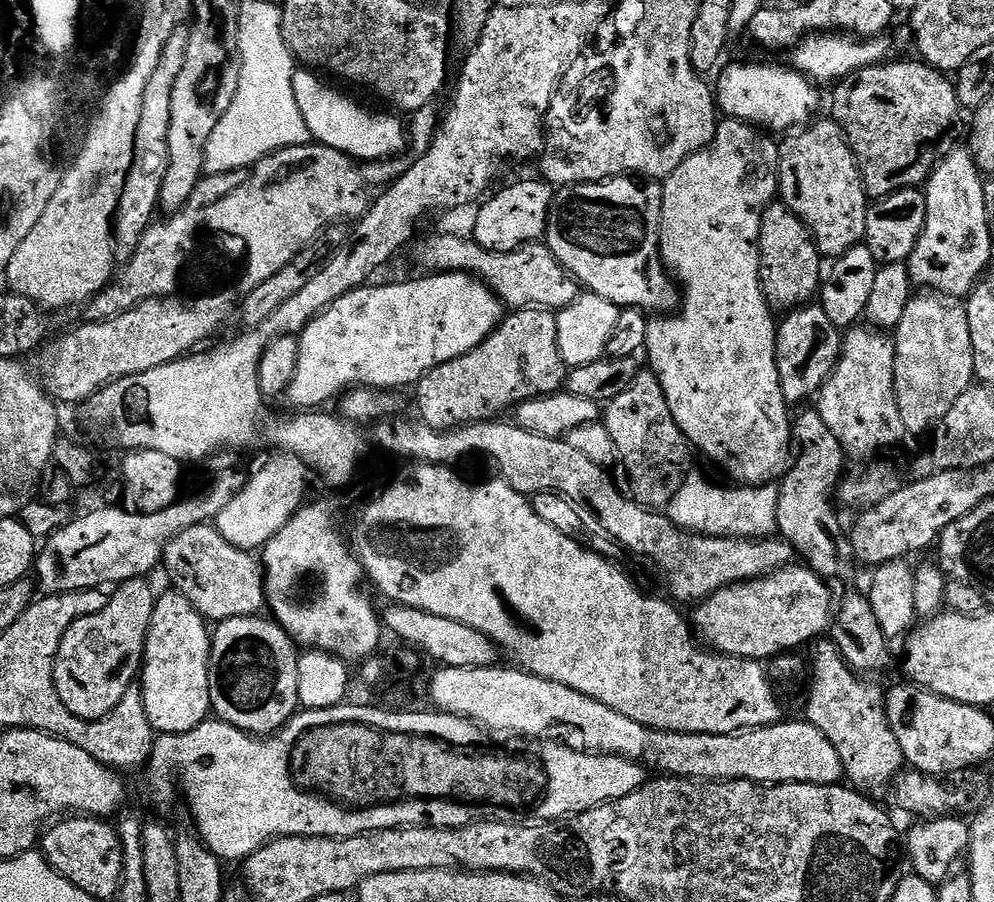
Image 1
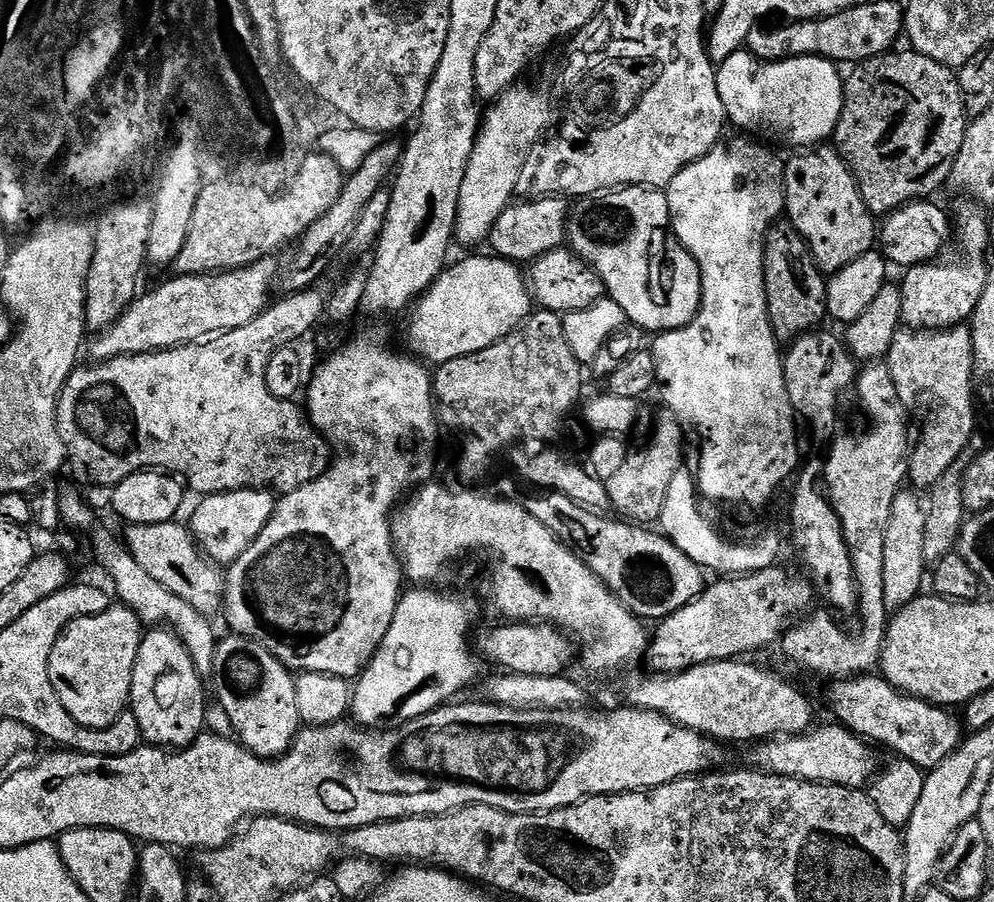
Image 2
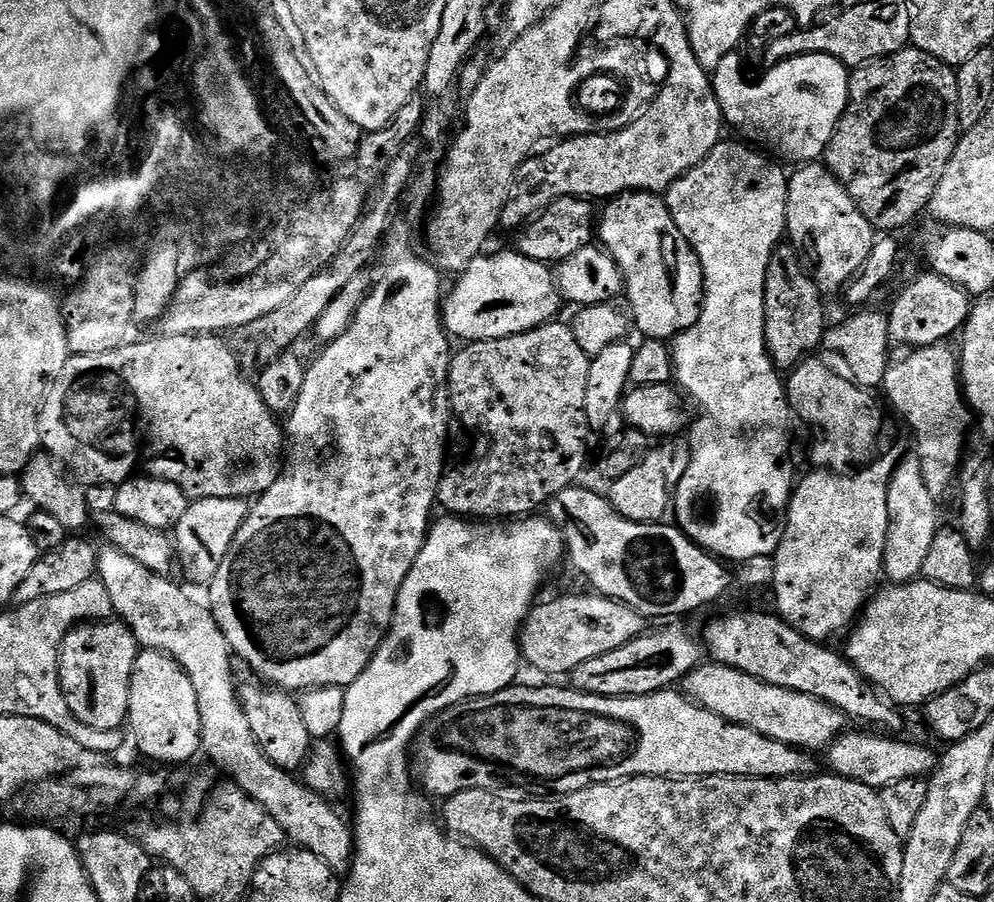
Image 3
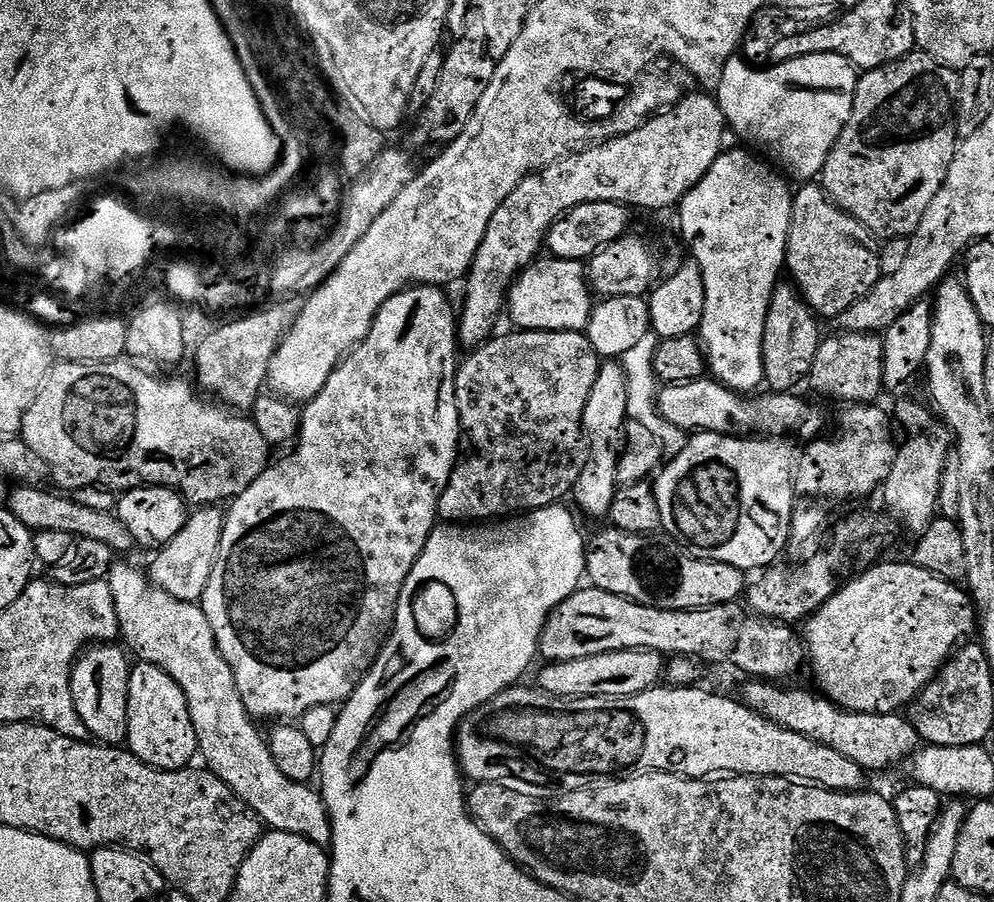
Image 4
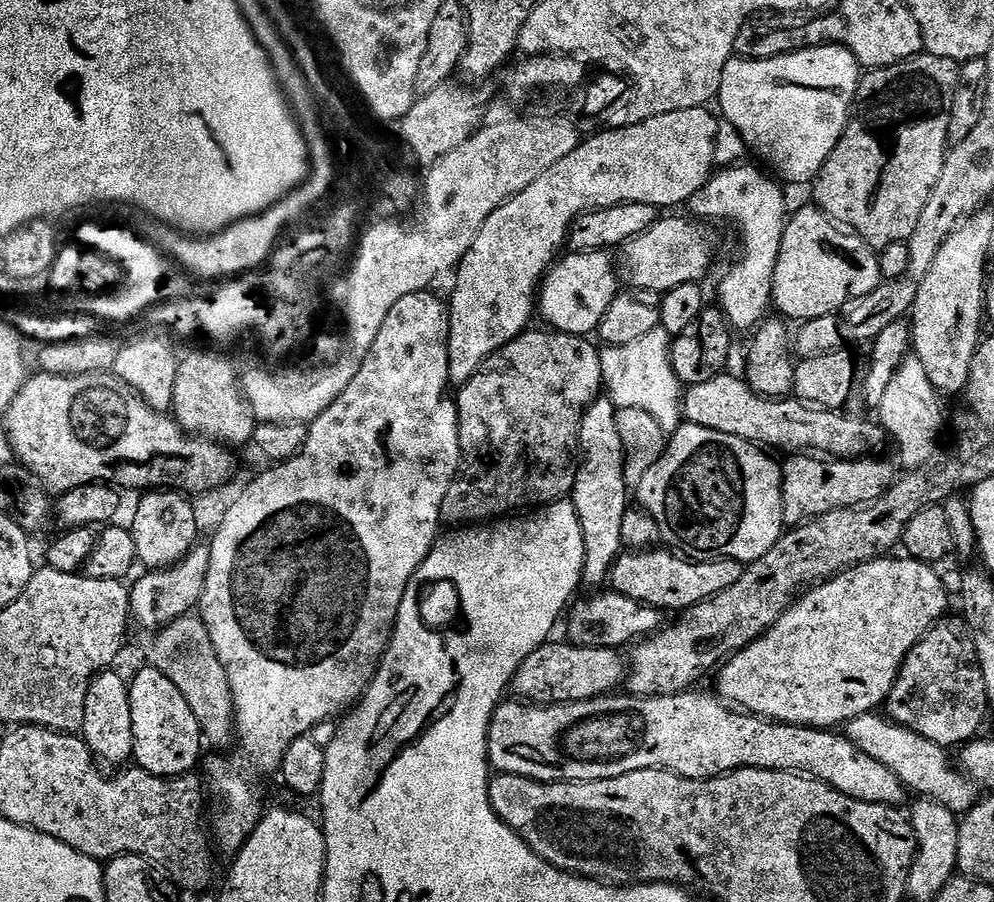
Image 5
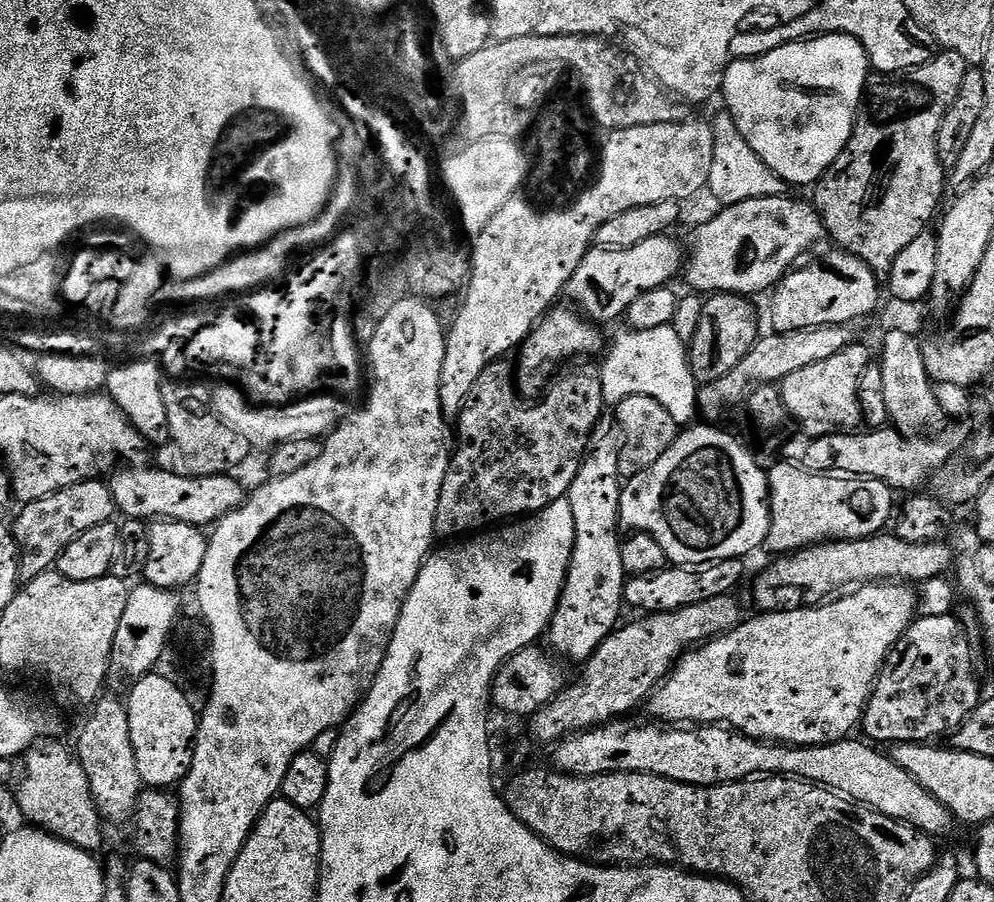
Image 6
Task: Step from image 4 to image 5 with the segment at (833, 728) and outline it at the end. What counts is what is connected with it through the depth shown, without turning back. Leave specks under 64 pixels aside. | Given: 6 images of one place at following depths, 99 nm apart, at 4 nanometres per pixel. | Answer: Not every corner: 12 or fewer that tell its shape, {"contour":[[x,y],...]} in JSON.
{"contour":[[880,714],[846,735],[905,789],[957,814],[978,786],[930,742]]}

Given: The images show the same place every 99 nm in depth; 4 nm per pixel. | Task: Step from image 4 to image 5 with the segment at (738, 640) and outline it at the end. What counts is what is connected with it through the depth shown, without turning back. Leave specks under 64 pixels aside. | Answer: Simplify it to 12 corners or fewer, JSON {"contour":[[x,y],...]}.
{"contour":[[621,592],[577,599],[566,616],[579,648],[620,650],[655,635],[665,613]]}

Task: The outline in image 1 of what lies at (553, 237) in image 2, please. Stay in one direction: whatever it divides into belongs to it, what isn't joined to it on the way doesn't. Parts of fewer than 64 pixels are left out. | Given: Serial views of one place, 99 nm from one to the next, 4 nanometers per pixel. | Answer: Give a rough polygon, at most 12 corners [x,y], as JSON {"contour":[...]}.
{"contour":[[520,180],[475,209],[487,252],[545,239],[554,188]]}

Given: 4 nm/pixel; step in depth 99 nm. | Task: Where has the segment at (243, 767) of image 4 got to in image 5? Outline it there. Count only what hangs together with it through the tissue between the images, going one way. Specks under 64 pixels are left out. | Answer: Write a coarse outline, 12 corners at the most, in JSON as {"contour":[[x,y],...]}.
{"contour":[[199,615],[155,633],[147,663],[212,750],[234,744],[226,670]]}

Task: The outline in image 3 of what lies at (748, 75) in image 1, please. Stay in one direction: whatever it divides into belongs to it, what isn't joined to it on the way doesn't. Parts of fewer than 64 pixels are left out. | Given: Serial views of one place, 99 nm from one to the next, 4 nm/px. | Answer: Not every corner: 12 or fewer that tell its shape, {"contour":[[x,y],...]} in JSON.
{"contour":[[739,51],[712,76],[725,121],[792,166],[819,161],[848,105],[826,54],[747,84]]}

